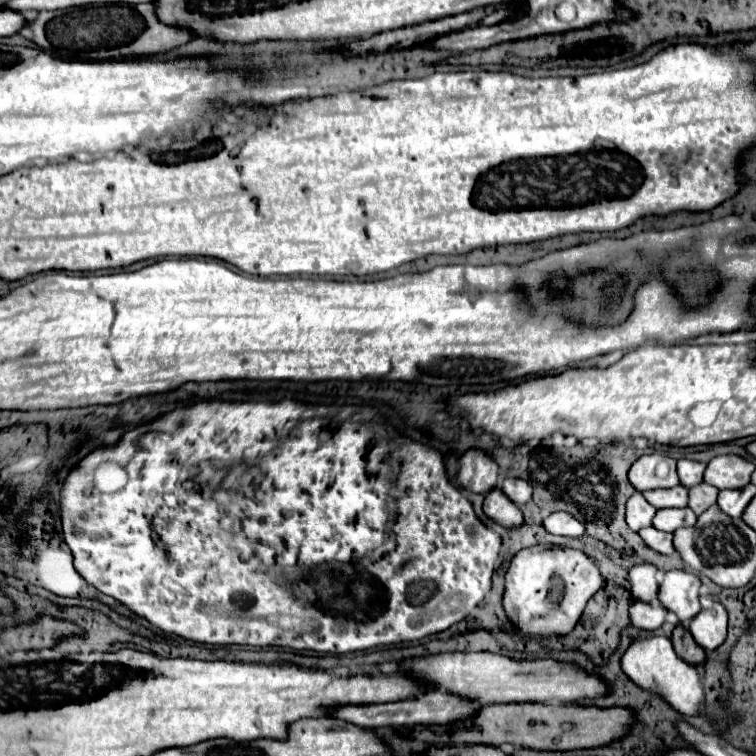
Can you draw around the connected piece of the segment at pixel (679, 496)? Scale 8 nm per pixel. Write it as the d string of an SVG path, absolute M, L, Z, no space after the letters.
M681 484L669 490L647 490L643 492L643 496L657 510L659 508L685 508L689 502L689 492Z

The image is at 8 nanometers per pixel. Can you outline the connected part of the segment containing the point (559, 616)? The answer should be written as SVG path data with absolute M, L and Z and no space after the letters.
M537 544L519 550L505 574L503 608L523 634L567 634L577 624L587 600L601 588L603 574L593 556L575 548Z

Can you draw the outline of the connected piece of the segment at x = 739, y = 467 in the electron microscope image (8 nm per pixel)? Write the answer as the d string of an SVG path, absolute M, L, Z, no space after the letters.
M725 454L725 456L715 456L705 470L705 482L723 490L723 488L741 488L749 484L749 478L755 470L755 464L735 456L735 454Z

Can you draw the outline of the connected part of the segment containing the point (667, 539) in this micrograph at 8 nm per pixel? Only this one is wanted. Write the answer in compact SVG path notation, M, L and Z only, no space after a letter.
M643 528L639 532L639 536L645 540L645 544L653 550L657 550L659 554L675 554L675 546L673 546L673 534L669 532L661 532L657 528Z

